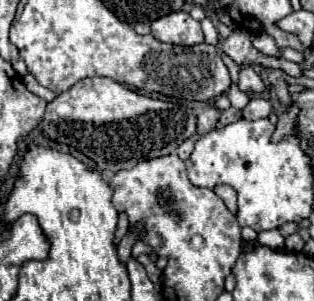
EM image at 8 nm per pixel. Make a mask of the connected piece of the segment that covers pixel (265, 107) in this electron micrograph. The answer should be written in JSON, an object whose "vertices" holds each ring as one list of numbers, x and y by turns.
{"vertices":[[252,98,247,106,242,110,243,118,257,120,267,118,273,107,269,100,264,98]]}

